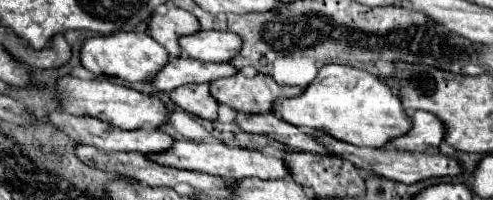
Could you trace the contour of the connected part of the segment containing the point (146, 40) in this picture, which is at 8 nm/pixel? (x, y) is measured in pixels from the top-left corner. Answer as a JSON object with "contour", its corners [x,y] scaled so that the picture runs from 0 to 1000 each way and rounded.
{"contour":[[[239,155],[227,175],[178,185],[162,245],[162,305],[166,305],[170,345],[178,345],[195,375],[239,385],[256,415],[276,415],[276,405],[296,405],[316,355],[325,355],[341,305],[341,255],[333,255],[333,235],[325,215],[316,215],[300,165]]]}

